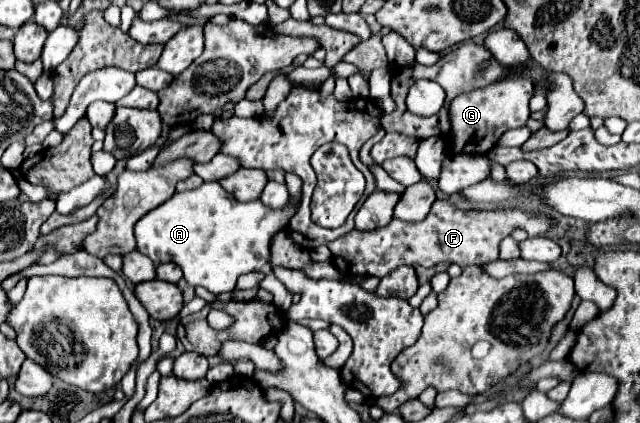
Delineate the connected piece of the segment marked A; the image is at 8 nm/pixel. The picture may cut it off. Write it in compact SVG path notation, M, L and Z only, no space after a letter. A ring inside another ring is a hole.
M203 182L195 190L173 194L169 200L165 200L161 206L153 208L151 212L147 212L135 224L137 250L143 252L145 256L149 256L155 264L175 262L177 266L181 266L183 278L191 286L203 286L203 288L207 288L213 294L233 292L235 282L237 282L237 278L241 274L247 274L248 272L253 272L253 270L264 272L266 276L264 289L273 294L273 303L282 312L287 312L292 304L292 294L274 276L272 267L267 262L269 262L269 242L271 242L273 234L279 232L279 230L285 230L285 226L289 224L289 220L295 214L295 210L297 210L295 206L287 204L285 208L277 210L277 214L273 214L273 210L267 208L267 206L263 206L261 200L239 202L233 196L229 196L229 192L225 192L219 182Z

